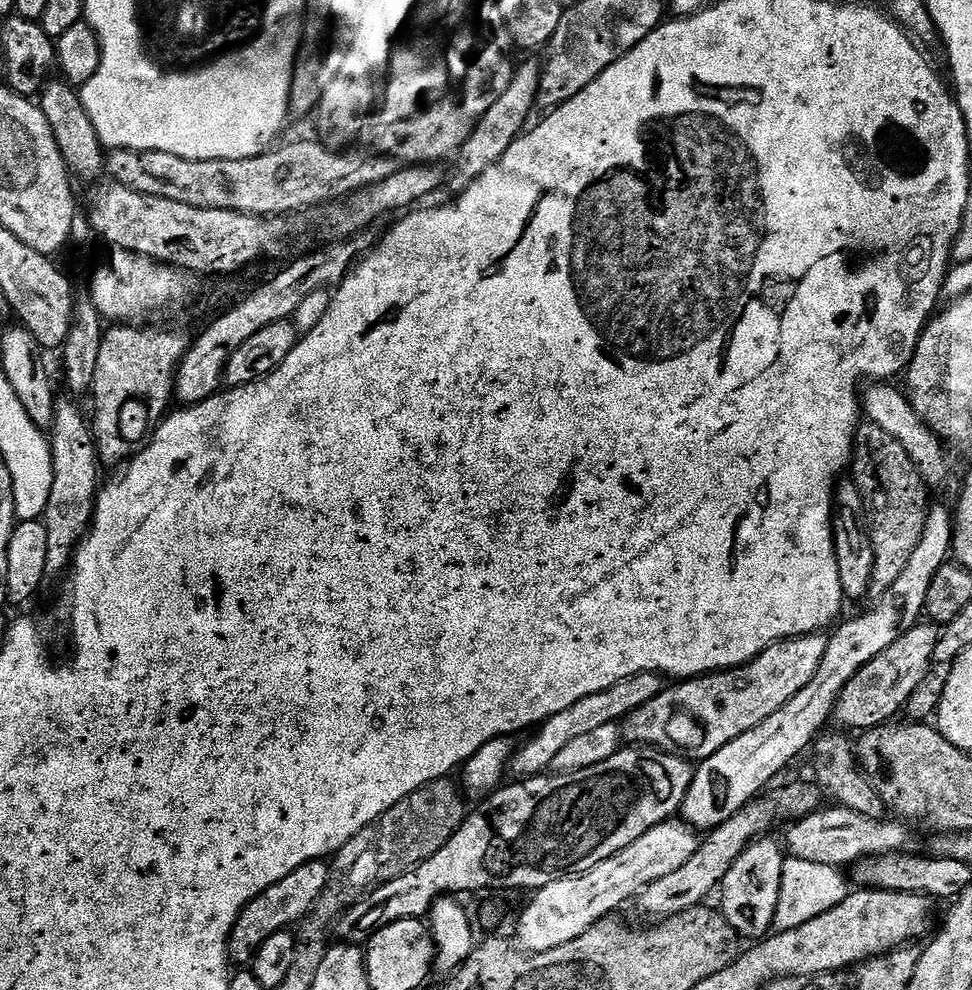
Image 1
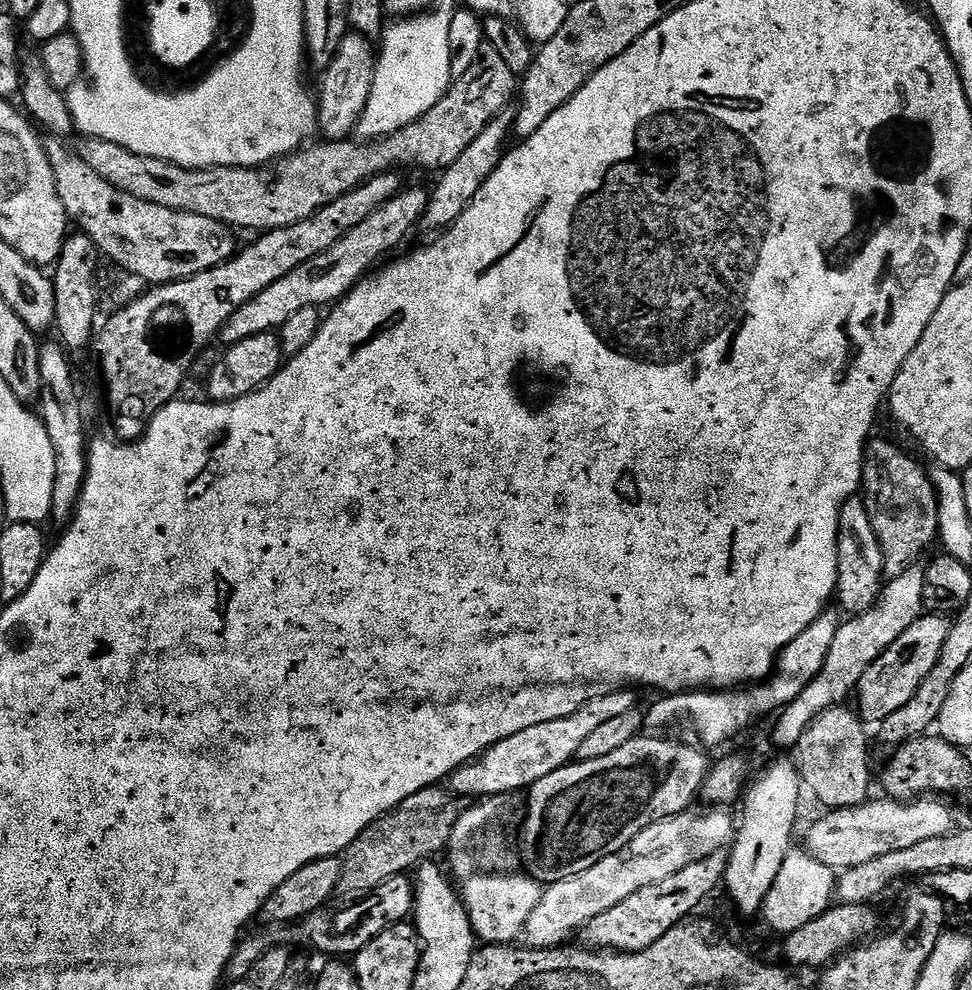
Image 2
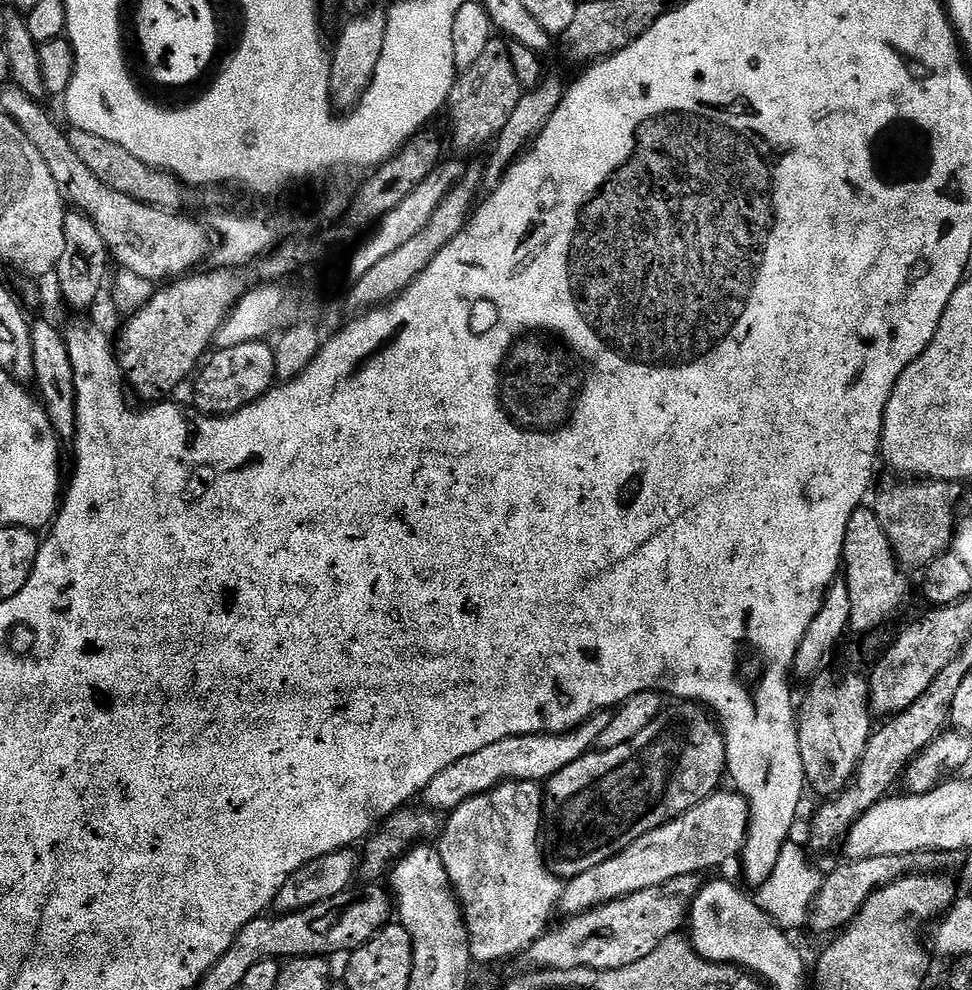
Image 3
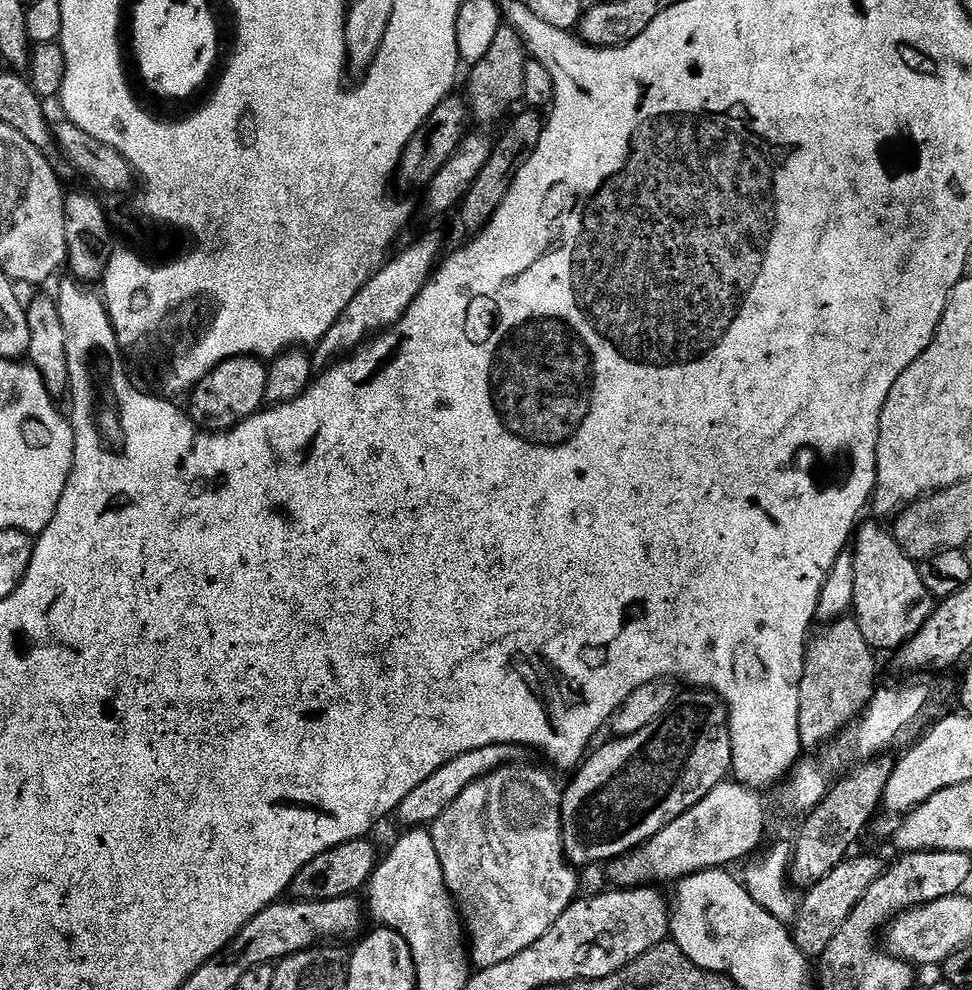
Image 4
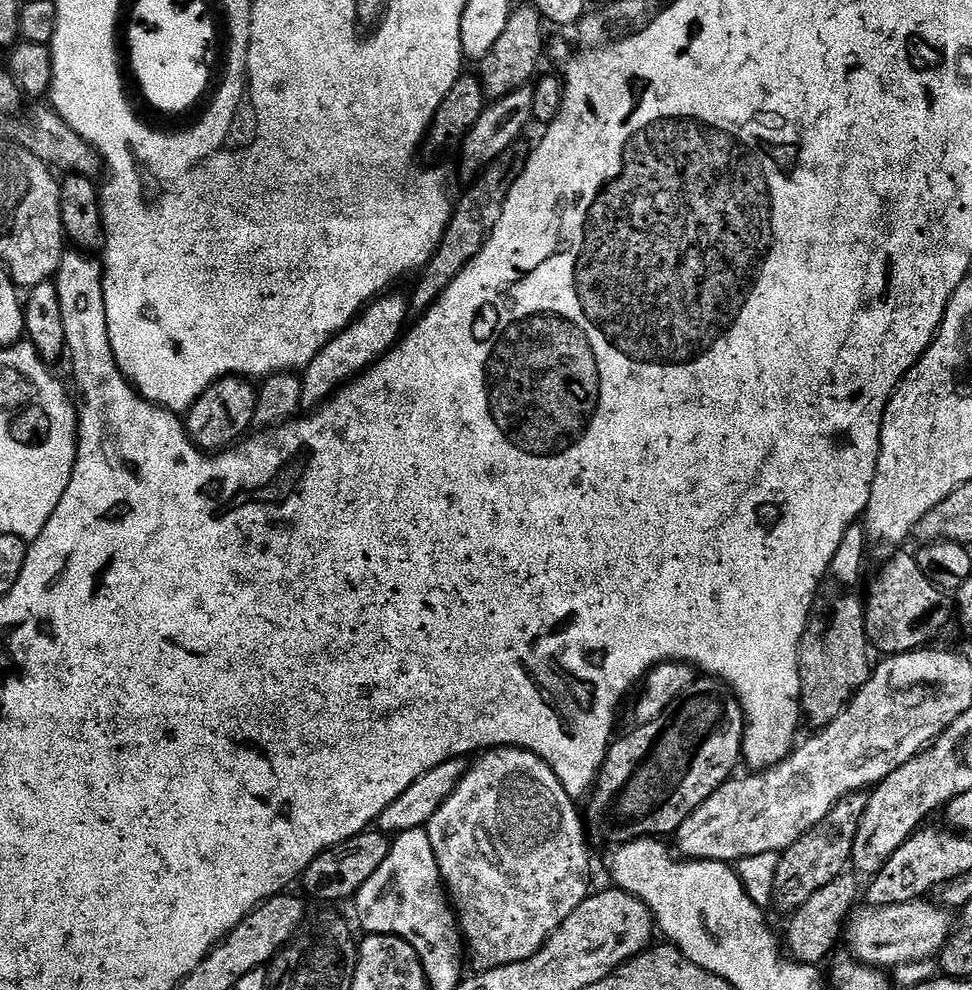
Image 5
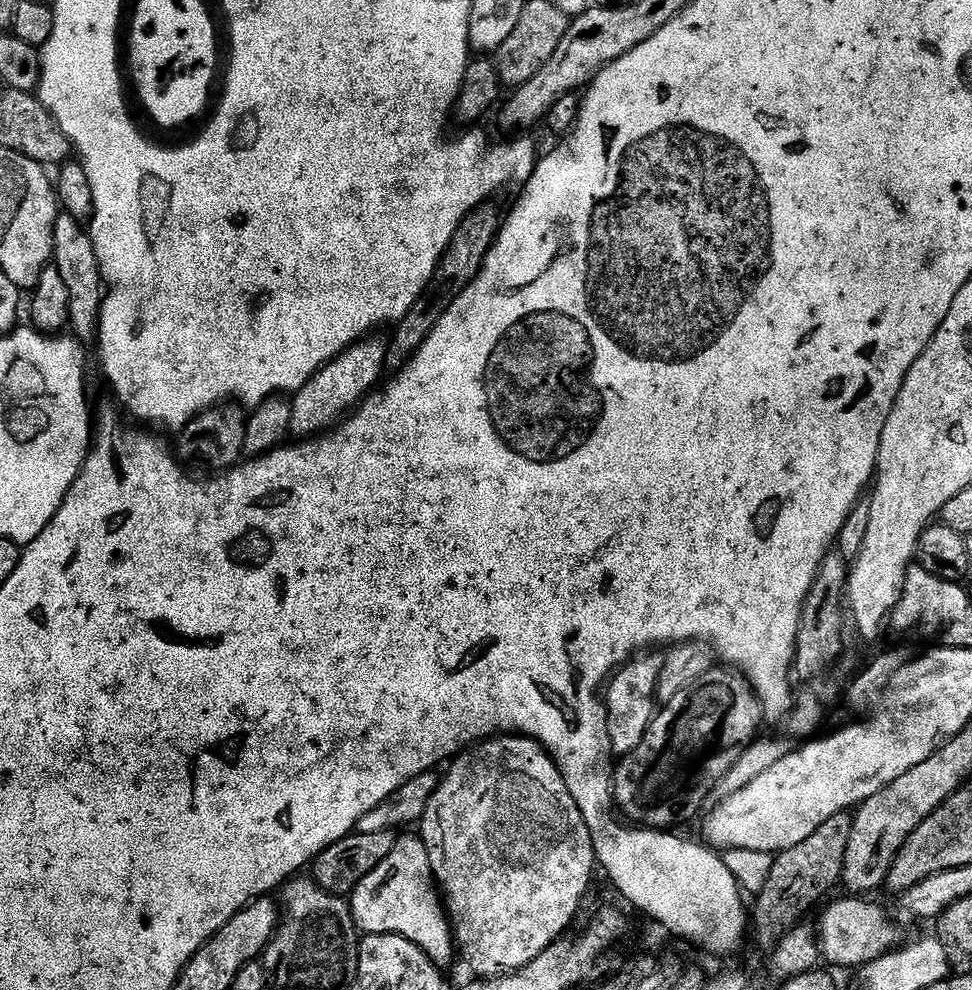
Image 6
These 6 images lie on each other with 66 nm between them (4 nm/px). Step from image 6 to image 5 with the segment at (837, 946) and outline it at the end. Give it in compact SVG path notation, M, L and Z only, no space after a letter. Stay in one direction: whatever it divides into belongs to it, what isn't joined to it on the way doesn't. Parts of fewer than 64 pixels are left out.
M927 899L911 900L885 908L864 906L861 912L860 909L853 911L843 929L842 940L848 943L847 951L860 963L881 970L895 970L901 964L923 964L939 957L952 937L953 927L954 916L949 909Z

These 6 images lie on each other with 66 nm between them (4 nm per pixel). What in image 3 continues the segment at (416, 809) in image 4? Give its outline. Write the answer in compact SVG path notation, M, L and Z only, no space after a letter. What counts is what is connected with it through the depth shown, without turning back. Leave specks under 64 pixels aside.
M601 710L571 732L502 738L502 742L493 742L474 754L466 754L466 758L458 758L458 762L446 766L446 770L442 770L442 774L436 775L430 781L430 786L424 788L423 807L439 814L451 814L462 802L478 794L486 794L506 780L547 782L554 774L558 774L558 770L570 766L570 762L582 758L586 752L593 751L602 730L606 730L609 723L609 713Z

